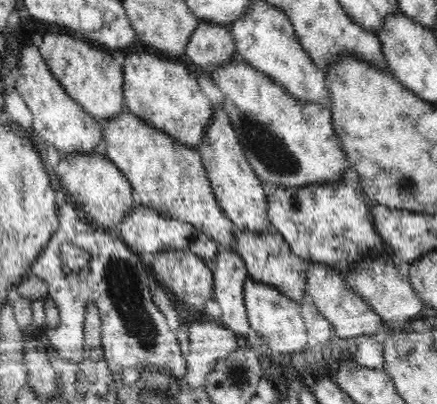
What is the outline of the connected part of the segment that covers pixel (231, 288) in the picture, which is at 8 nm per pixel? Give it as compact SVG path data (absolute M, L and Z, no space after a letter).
M220 245L213 274L213 299L222 308L220 325L247 339L251 326L244 303L244 279L248 271L243 258L234 248Z

